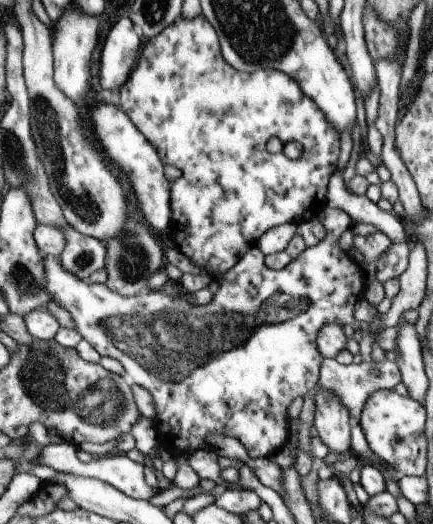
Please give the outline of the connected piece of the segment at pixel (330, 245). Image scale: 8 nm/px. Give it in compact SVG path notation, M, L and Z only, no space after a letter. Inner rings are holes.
M326 206L316 218L319 219L319 222L325 229L325 236L321 242L312 247L305 247L296 258L291 259L288 264L279 270L265 267L263 263L264 254L257 246L249 247L249 250L244 252L243 256L217 279L218 290L212 296L211 302L207 306L193 306L193 300L188 295L185 297L179 296L179 294L173 294L164 289L154 292L149 290L135 296L122 297L116 292L109 290L104 284L91 284L86 280L78 279L70 272L65 272L57 258L50 258L50 256L42 258L47 292L52 296L53 302L57 302L57 304L61 305L61 308L69 312L72 321L75 323L75 330L81 335L81 338L91 344L100 356L109 356L109 358L117 360L123 367L125 378L129 382L141 386L141 388L145 388L145 390L151 393L155 402L155 412L157 412L156 418L153 419L153 424L157 433L158 445L167 450L173 458L179 455L186 456L196 448L205 446L203 437L209 433L235 438L235 440L243 444L250 458L269 457L273 452L277 452L277 450L287 445L290 420L286 410L289 402L295 397L303 397L317 386L318 372L323 356L319 354L315 343L316 334L322 326L331 325L332 323L340 326L353 324L352 309L365 289L365 278L361 266L354 263L349 258L349 255L337 245L339 236L345 230L350 229L353 224L351 217L344 210L332 209Z

